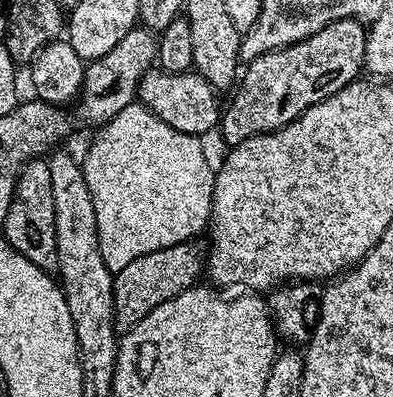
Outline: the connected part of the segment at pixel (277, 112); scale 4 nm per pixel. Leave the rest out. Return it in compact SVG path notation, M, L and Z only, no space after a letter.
M349 21L336 22L284 50L271 50L251 59L247 65L250 67L241 71L240 85L233 91L234 99L230 106L228 102L222 115L220 131L227 147L239 146L246 138L255 138L258 134L282 130L312 104L357 79L365 56L364 34L357 28Z

